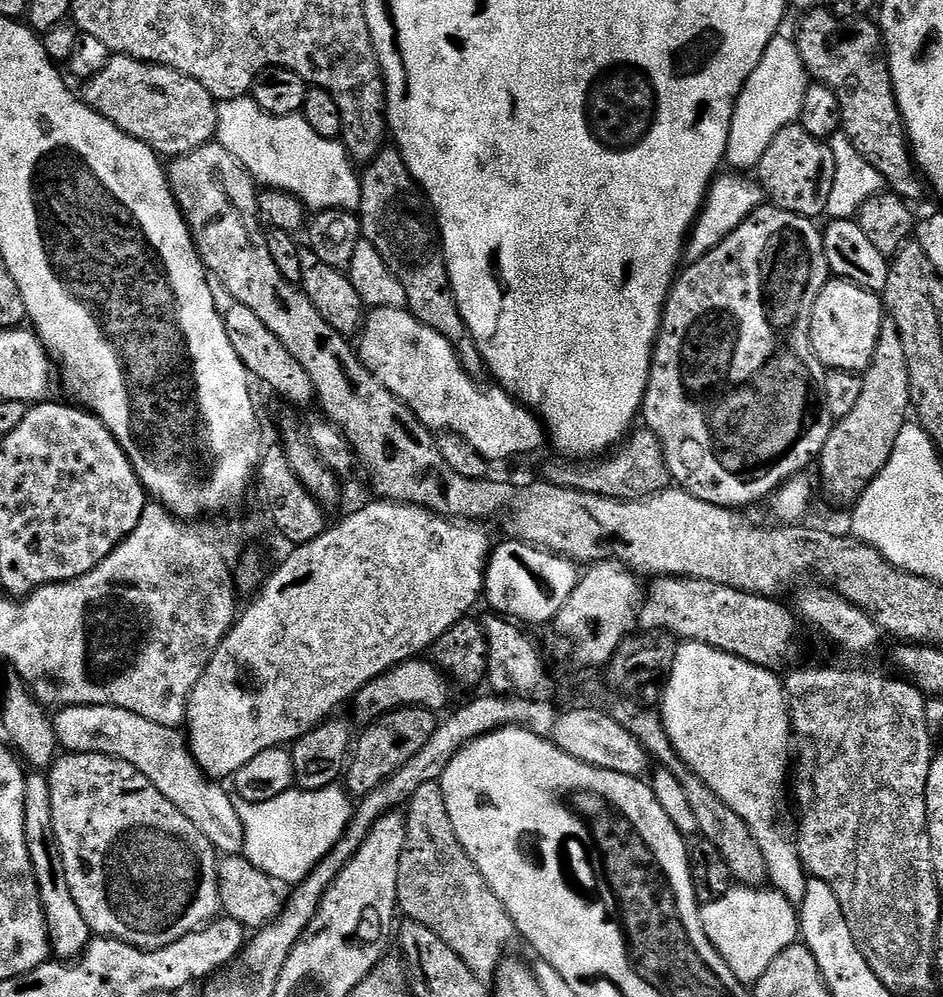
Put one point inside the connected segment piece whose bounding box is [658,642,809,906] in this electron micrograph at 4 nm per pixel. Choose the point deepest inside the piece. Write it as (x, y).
(729, 720)

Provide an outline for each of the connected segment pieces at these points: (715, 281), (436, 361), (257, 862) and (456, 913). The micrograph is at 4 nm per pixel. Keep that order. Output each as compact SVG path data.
M775 206L758 207L750 214L750 218L746 218L746 222L742 222L742 226L738 226L738 230L734 230L734 234L730 234L718 246L714 246L710 254L706 254L698 262L688 264L677 275L672 289L668 292L668 301L664 304L660 323L660 335L656 337L652 350L652 369L644 391L642 420L662 446L669 477L685 492L694 494L694 498L702 498L702 502L733 510L744 510L747 504L756 504L759 500L767 501L781 484L801 475L808 470L804 468L810 467L811 464L813 467L822 446L826 446L826 438L830 438L834 421L830 410L826 410L826 369L814 354L808 337L812 307L818 294L828 283L830 273L824 253L824 237L821 229L816 229L812 224L815 223L807 216L790 214Z
M407 307L371 309L365 315L359 340L358 355L370 374L374 374L374 378L394 393L428 429L440 434L453 432L466 438L466 442L470 442L470 446L474 446L474 450L490 462L508 460L511 456L528 456L546 444L546 429L531 408L517 402L503 387L483 388L480 382L462 370L452 343L442 338L438 330L426 326L412 315Z
M334 783L317 792L293 790L278 794L270 802L255 804L237 799L236 809L244 831L243 856L274 882L295 886L332 853L332 847L347 833L354 800L339 783Z
M426 782L426 786L414 790L406 805L404 825L406 846L402 850L402 862L398 862L396 891L399 911L407 919L434 930L474 970L477 978L491 981L509 955L508 947L518 933L510 914L498 902L498 894L490 890L470 854L462 850L439 783Z

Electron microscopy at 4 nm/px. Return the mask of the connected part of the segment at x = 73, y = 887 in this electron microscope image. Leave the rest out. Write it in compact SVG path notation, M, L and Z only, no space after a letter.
M69 752L57 755L56 763L47 773L50 782L50 806L54 810L54 834L58 838L58 846L62 854L62 866L66 866L66 882L70 885L70 894L74 894L74 903L78 910L82 910L82 918L86 918L88 929L97 937L109 940L121 940L135 948L144 948L147 952L158 950L162 946L170 946L170 942L178 942L186 938L186 934L197 932L205 928L221 915L220 891L218 890L218 853L216 847L205 838L174 806L174 802L166 799L166 794L161 794L158 786L146 778L146 774L139 772L130 762L122 762L106 754L90 754L89 752Z

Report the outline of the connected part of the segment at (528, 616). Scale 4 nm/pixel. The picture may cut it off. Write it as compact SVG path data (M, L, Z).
M508 538L505 541L505 544L497 543L493 547L488 557L488 568L484 571L483 595L486 604L488 600L492 607L489 609L524 626L555 621L576 585L577 565L562 556L525 544L523 540Z

